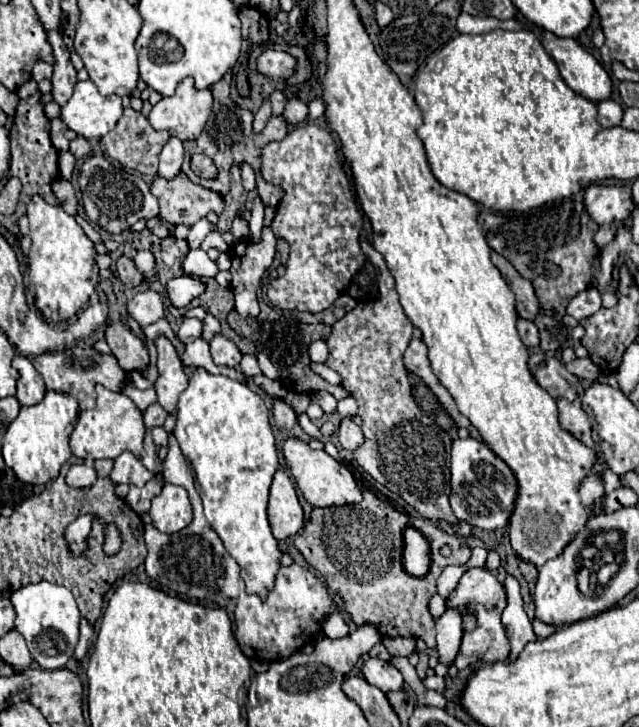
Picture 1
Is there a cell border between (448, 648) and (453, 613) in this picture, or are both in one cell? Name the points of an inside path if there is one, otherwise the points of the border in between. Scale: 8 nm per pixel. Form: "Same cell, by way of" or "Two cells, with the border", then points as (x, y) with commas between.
Same cell, by way of (453, 631)

